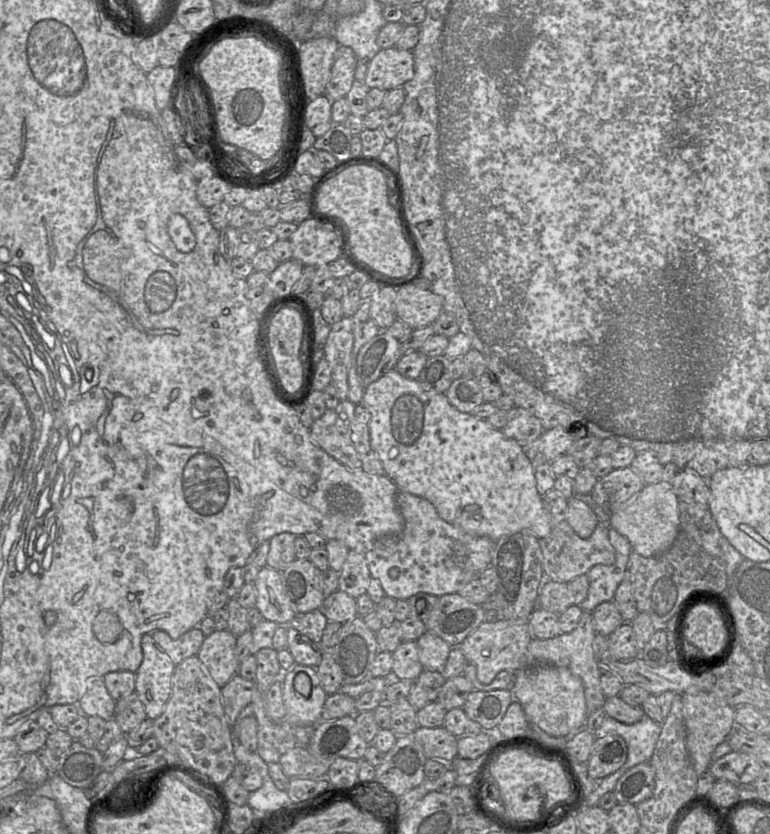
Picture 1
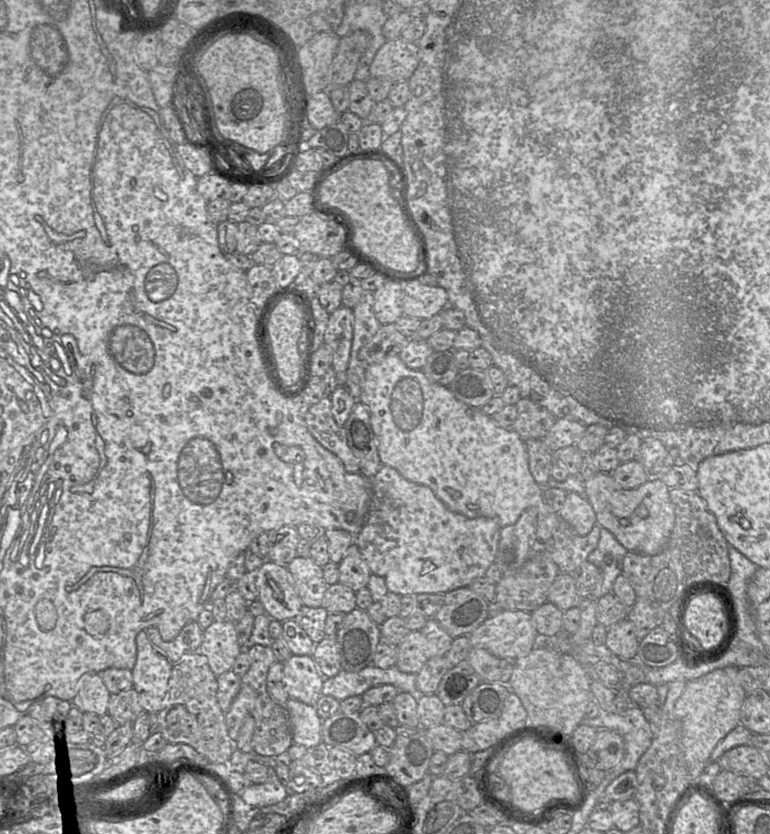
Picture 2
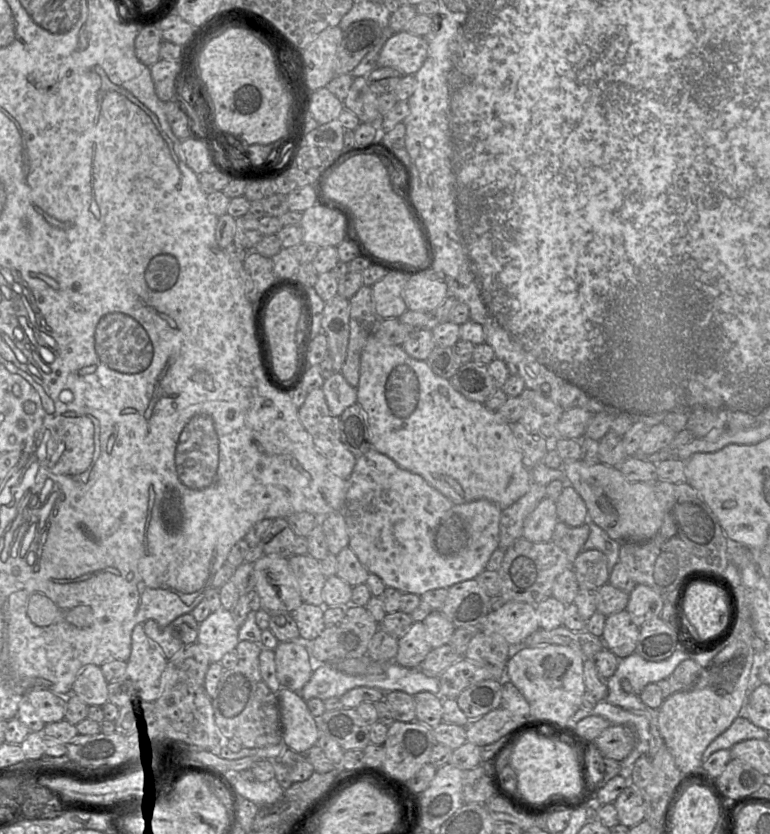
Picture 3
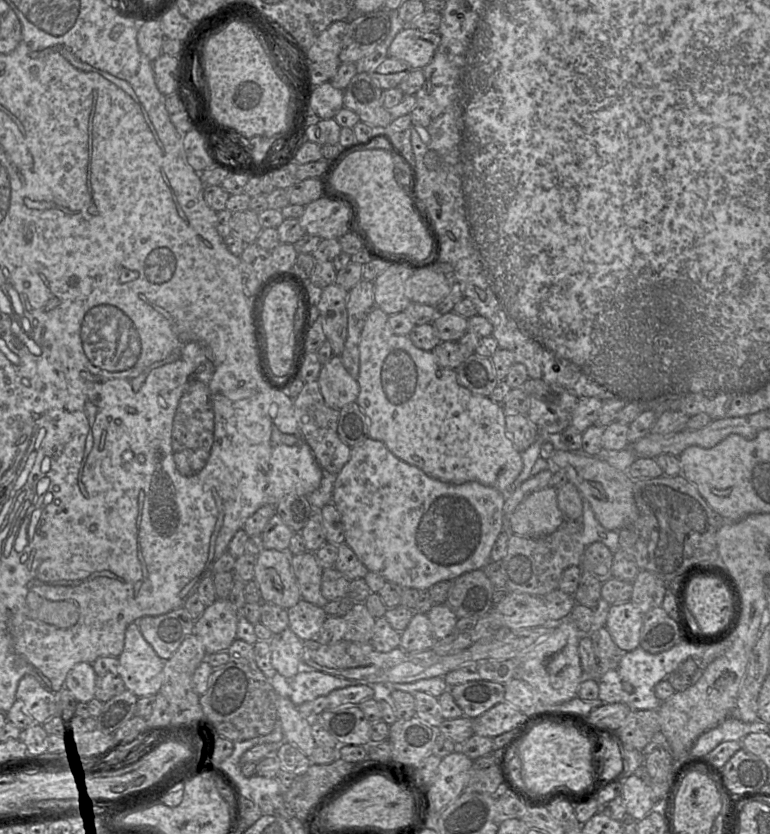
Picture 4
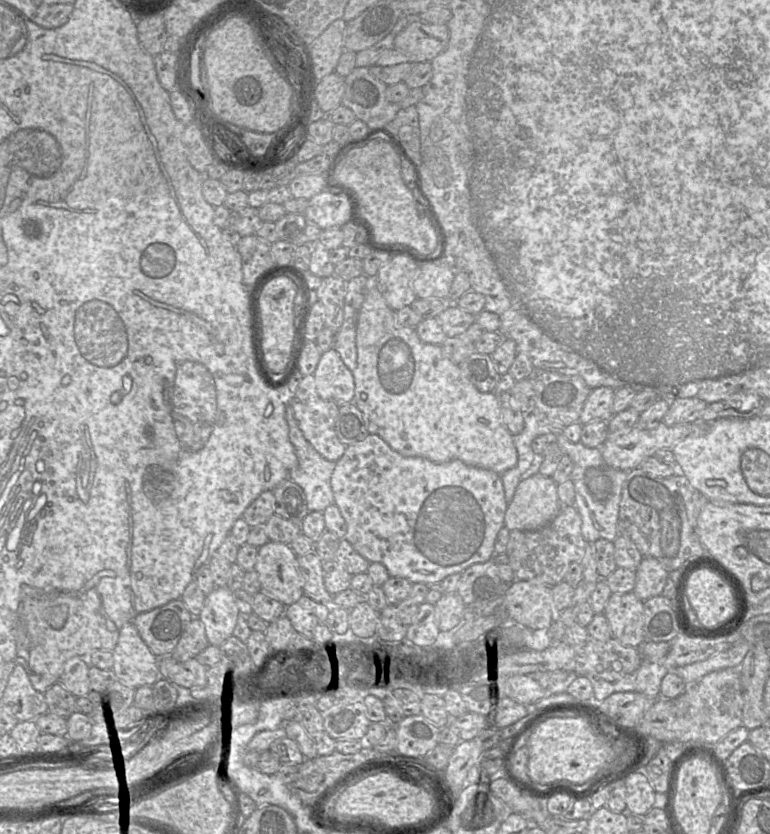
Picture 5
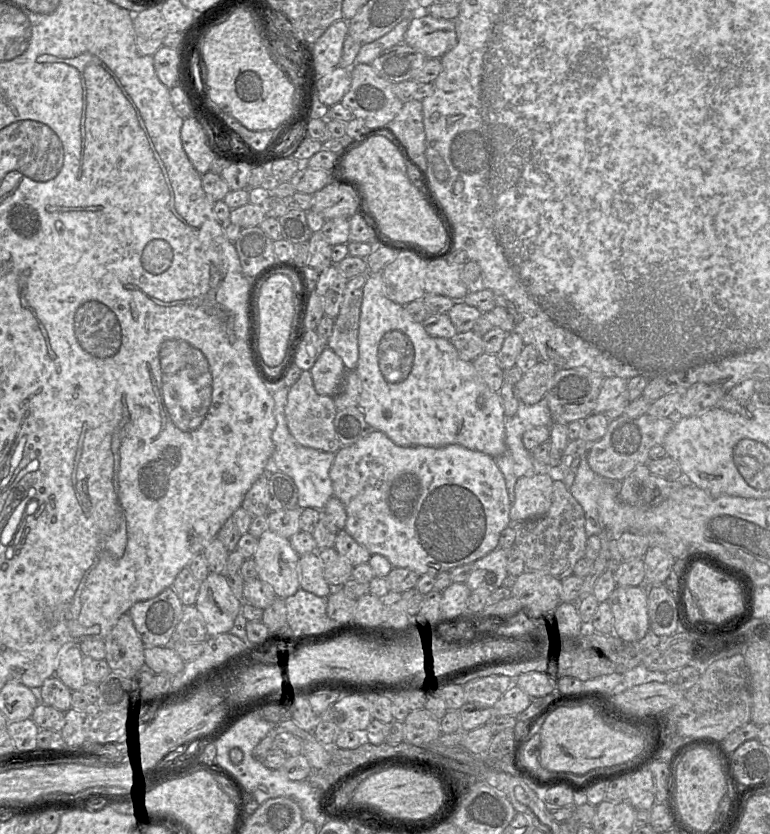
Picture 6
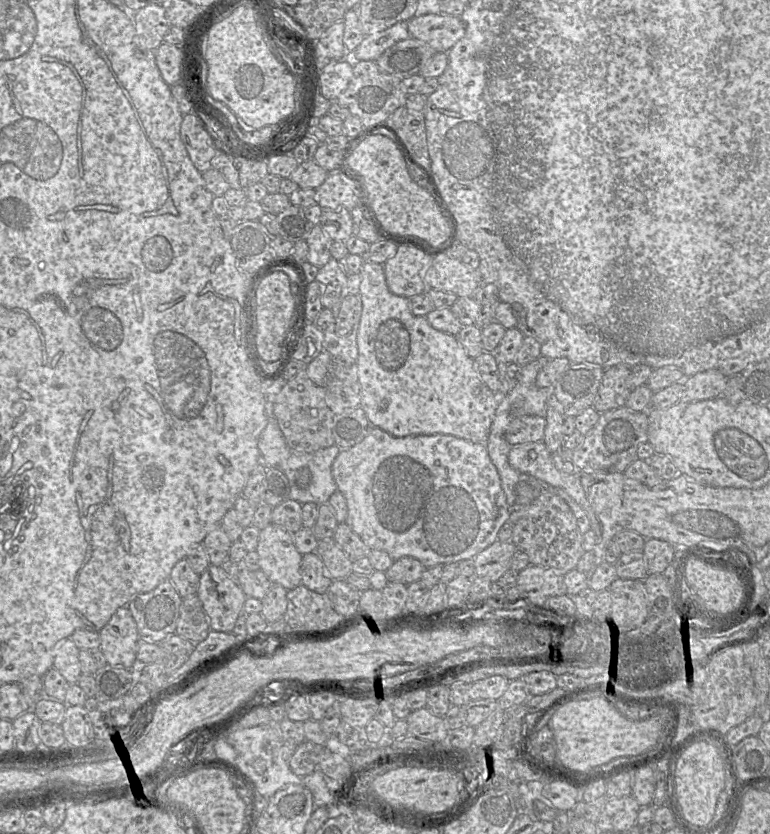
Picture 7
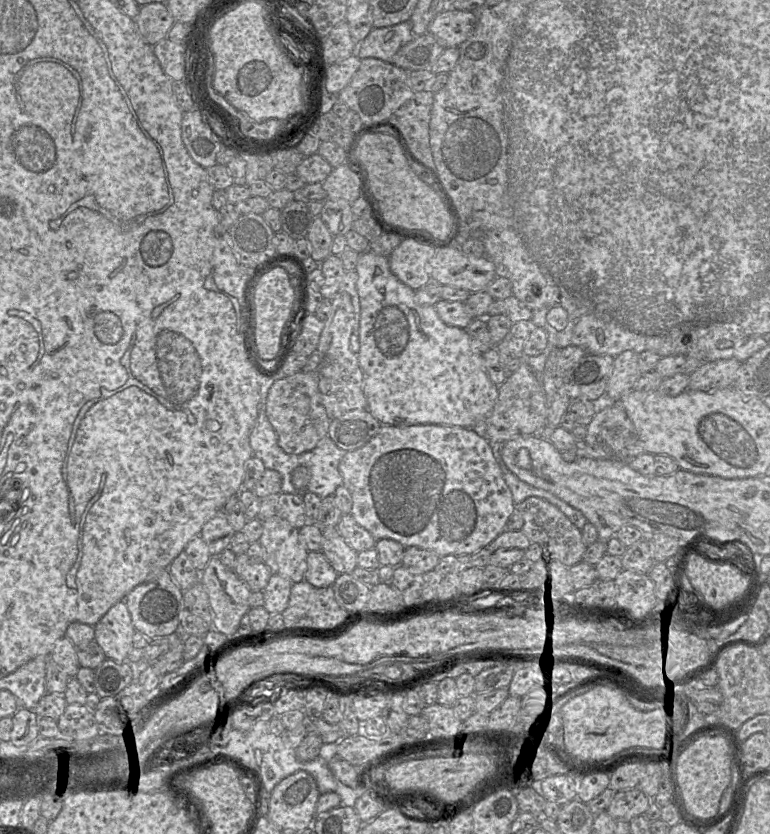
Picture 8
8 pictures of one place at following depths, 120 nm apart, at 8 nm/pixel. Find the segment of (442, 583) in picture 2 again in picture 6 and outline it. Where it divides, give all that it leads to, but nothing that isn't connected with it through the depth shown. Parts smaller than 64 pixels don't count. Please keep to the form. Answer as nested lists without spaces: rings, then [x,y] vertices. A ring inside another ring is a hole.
[[[370,430],[365,436],[350,446],[342,447],[337,453],[329,471],[334,497],[345,507],[347,520],[344,530],[371,555],[379,554],[389,560],[394,568],[408,568],[418,575],[438,574],[443,571],[472,564],[498,548],[500,533],[509,525],[511,502],[508,497],[504,476],[493,457],[479,451],[470,450],[461,445],[452,444],[444,447],[400,446],[395,444],[383,432]]]

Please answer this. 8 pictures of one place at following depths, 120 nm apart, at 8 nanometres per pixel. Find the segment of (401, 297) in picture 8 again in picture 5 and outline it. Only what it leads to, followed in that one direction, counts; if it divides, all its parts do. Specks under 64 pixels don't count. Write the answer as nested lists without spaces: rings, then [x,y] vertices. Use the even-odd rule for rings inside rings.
[[[372,281],[360,309],[356,336],[357,367],[352,372],[355,384],[353,403],[362,412],[369,434],[380,436],[393,450],[403,456],[418,456],[427,458],[433,462],[448,462],[460,460],[465,464],[477,468],[488,469],[501,475],[517,465],[518,453],[513,442],[513,435],[508,431],[502,421],[502,413],[499,406],[499,396],[494,392],[482,393],[472,385],[463,375],[460,366],[449,360],[443,353],[441,345],[423,342],[415,328],[399,326],[396,322],[396,311],[393,310],[383,298],[380,290]]]

